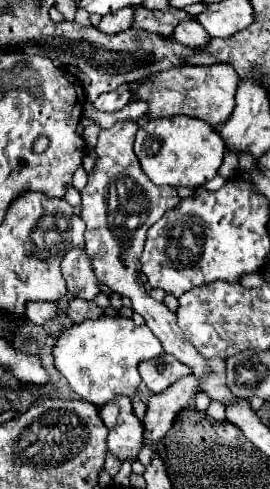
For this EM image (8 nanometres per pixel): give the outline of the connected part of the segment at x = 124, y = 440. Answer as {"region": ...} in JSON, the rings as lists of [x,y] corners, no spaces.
{"region":[[[120,396],[106,402],[100,410],[100,418],[108,426],[108,450],[112,450],[120,460],[136,460],[144,428],[132,410],[130,398]]]}

